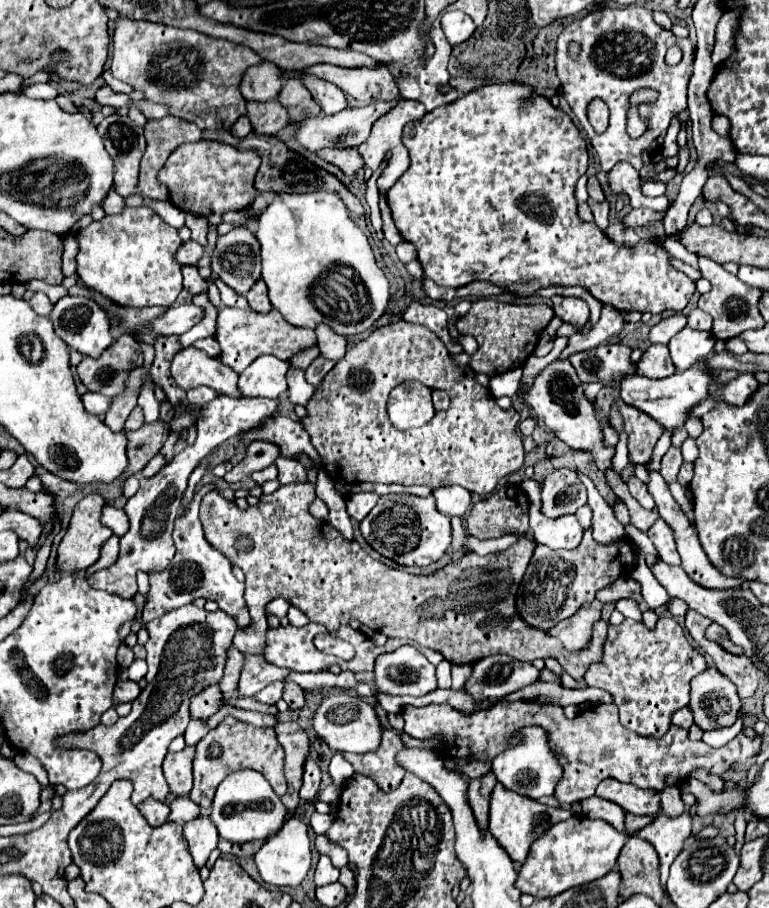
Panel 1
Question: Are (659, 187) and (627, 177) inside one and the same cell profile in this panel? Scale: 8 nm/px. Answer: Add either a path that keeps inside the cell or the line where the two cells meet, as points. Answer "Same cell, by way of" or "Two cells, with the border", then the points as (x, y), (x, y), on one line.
Two cells, with the border (642, 181), (641, 191), (644, 193), (644, 196), (663, 197), (666, 195)

